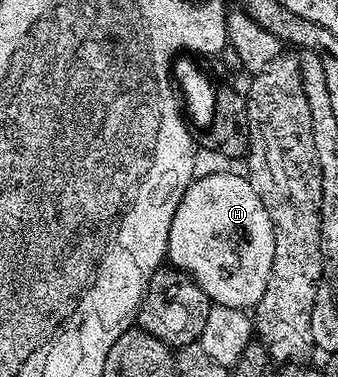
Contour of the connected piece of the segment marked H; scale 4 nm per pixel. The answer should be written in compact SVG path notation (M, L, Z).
M231 170L193 179L168 231L167 263L188 273L212 304L255 309L274 266L274 226L247 175Z

